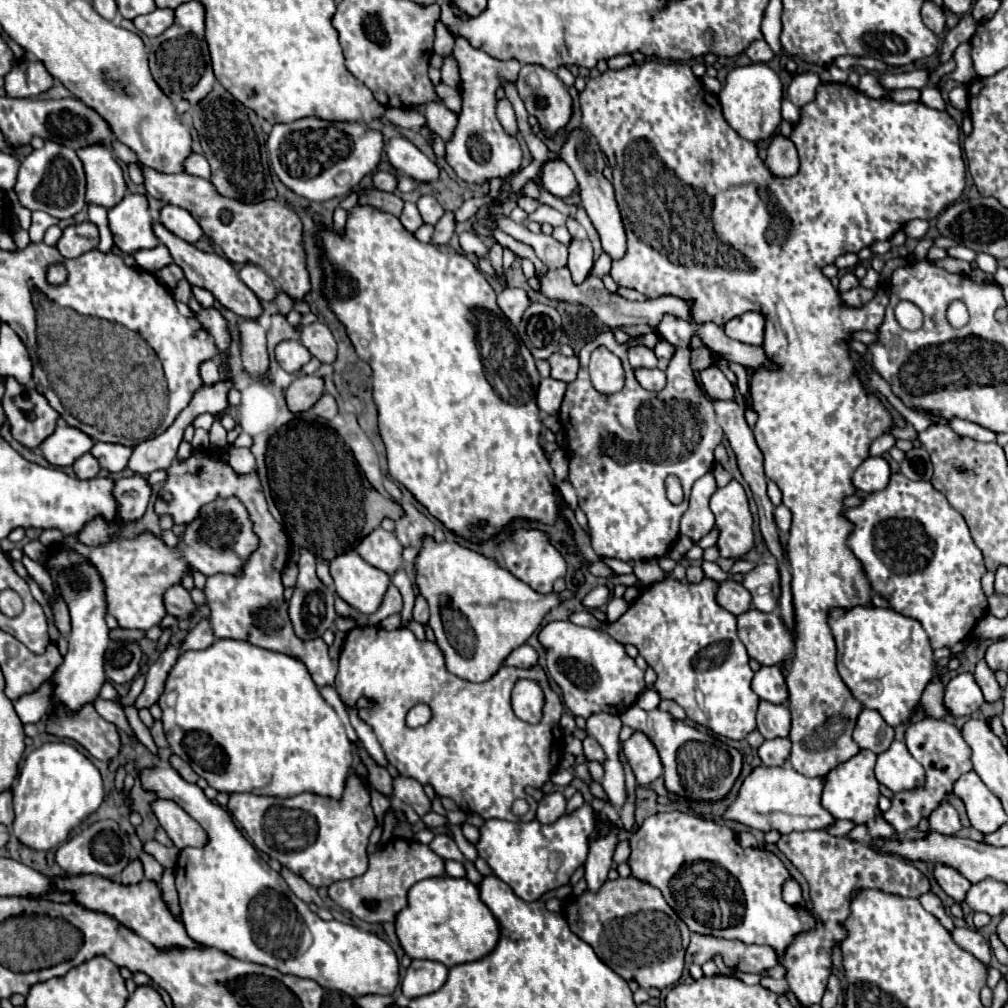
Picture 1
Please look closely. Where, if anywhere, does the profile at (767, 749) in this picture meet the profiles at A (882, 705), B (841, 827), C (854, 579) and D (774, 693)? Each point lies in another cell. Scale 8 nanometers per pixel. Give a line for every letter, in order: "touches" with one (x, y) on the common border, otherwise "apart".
A: apart
B: apart
C: touches (790, 750)
D: apart

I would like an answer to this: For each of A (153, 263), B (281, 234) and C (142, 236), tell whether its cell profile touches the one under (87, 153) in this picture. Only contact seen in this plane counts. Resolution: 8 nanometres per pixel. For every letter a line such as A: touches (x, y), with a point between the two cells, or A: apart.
A: apart
B: touches (112, 151)
C: touches (118, 202)

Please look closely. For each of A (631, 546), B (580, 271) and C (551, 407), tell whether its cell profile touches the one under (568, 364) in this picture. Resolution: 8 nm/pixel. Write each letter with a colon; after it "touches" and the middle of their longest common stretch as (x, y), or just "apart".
A: touches (577, 371)
B: apart
C: touches (558, 380)

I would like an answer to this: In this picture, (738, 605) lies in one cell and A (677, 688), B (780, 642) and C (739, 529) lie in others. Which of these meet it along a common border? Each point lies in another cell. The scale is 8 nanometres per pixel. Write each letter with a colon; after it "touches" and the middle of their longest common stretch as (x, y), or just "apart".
A: touches (721, 605)
B: touches (745, 612)
C: apart

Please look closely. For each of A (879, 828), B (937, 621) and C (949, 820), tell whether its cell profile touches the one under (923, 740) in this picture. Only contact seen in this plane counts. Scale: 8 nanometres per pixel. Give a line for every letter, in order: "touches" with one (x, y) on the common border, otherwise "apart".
A: touches (889, 824)
B: apart
C: touches (935, 808)

